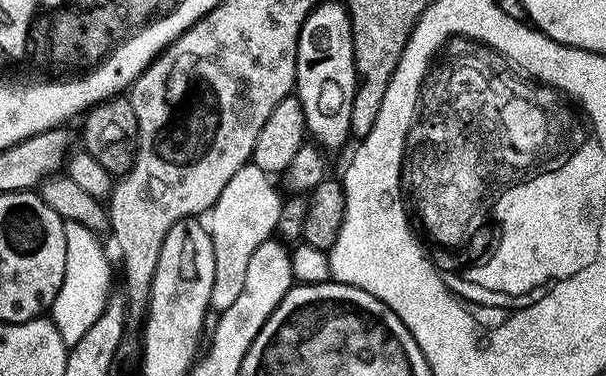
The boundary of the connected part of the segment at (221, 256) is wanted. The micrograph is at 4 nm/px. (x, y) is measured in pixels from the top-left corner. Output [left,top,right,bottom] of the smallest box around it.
[209,164,284,307]

